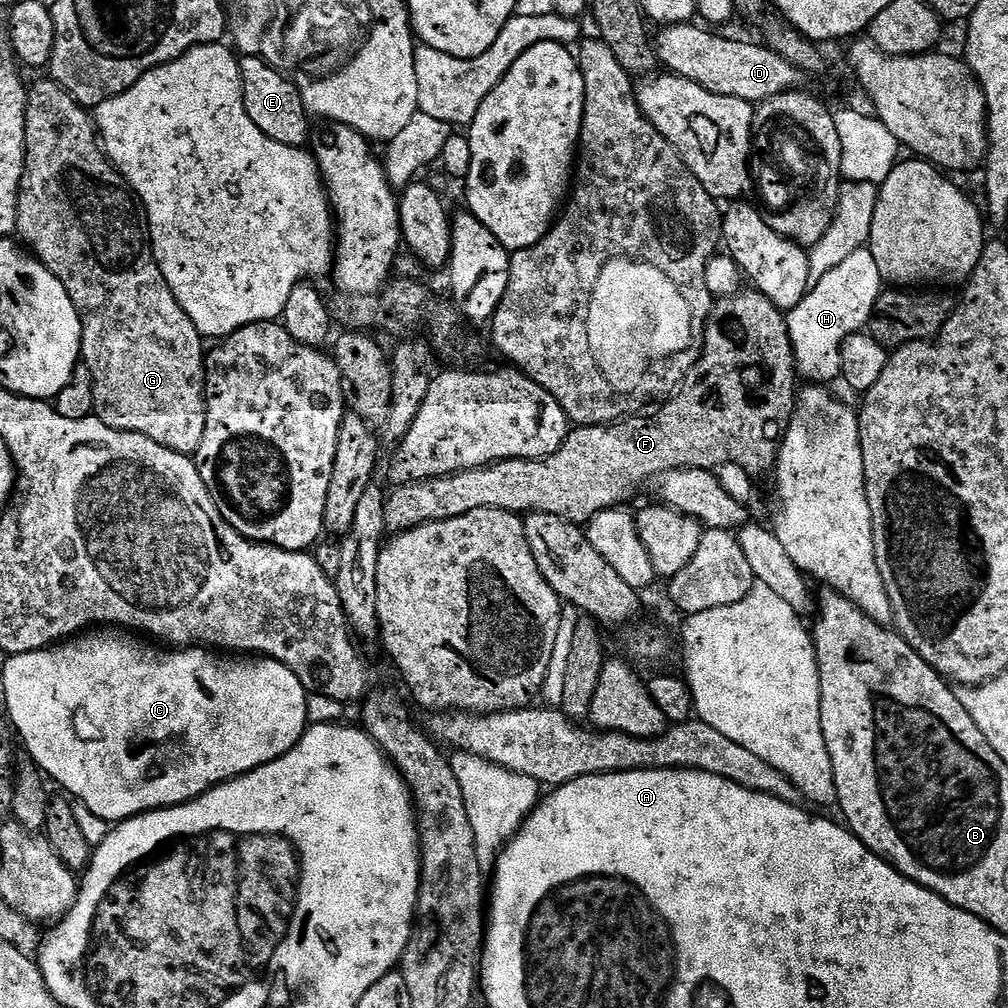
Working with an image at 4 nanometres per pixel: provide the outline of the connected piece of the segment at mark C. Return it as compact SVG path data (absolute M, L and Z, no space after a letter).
M104 626L99 630L88 630L63 642L57 642L37 652L23 652L8 656L4 664L4 704L6 715L15 735L25 744L27 755L32 757L49 781L57 780L69 797L86 805L98 818L109 822L123 822L145 812L158 808L174 808L196 800L203 792L209 792L217 784L227 784L238 776L244 776L264 764L269 764L284 756L303 738L309 727L306 702L309 693L304 691L300 679L282 662L267 658L237 658L232 654L221 654L204 646L184 646L179 650L169 650L155 643L143 644L139 635L128 630L117 630Z

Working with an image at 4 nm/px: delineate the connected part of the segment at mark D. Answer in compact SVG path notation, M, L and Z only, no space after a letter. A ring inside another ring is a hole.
M696 22L670 24L661 27L659 29L660 33L655 33L656 59L663 67L664 64L668 67L665 69L671 75L679 76L681 80L694 82L719 96L742 98L747 104L753 106L759 105L761 102L774 98L783 92L795 92L803 85L800 83L806 80L805 73L797 70L790 62L786 62L786 58L774 54L774 50L770 50L763 43L751 44L748 40L731 40L728 36L719 36L716 33L719 31L709 30L707 27L704 27L705 29L699 28L699 26L704 27Z

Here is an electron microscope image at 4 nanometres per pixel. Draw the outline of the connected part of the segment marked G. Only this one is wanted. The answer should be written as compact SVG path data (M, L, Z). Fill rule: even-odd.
M51 78L40 80L36 85L27 89L28 105L26 106L26 158L24 159L24 173L20 183L20 193L16 201L16 232L19 239L30 249L40 263L45 264L66 286L66 294L70 294L70 302L80 312L82 322L82 346L80 355L83 367L90 370L92 385L94 386L94 415L106 426L117 428L123 432L142 434L162 446L166 446L175 452L194 454L202 442L202 434L206 430L206 414L208 413L208 401L204 398L204 357L206 355L205 337L190 322L190 318L178 306L158 262L152 255L152 238L148 235L148 221L146 213L127 180L121 176L115 164L108 159L101 141L98 139L98 129L90 115L89 109L83 108L73 96L61 84L57 84Z

